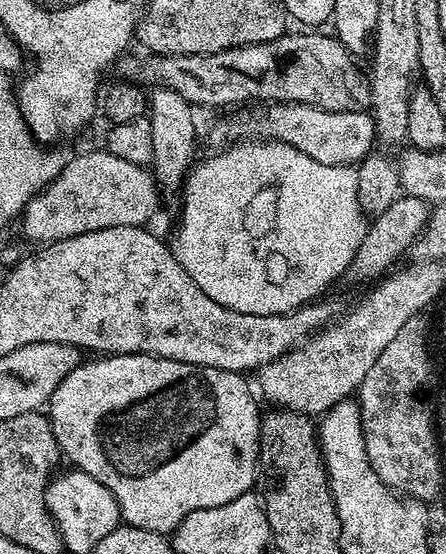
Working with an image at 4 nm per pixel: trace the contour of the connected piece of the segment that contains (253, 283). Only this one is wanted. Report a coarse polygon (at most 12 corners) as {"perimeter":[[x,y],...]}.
{"perimeter":[[201,159],[178,255],[230,310],[323,297],[368,233],[356,168]]}

